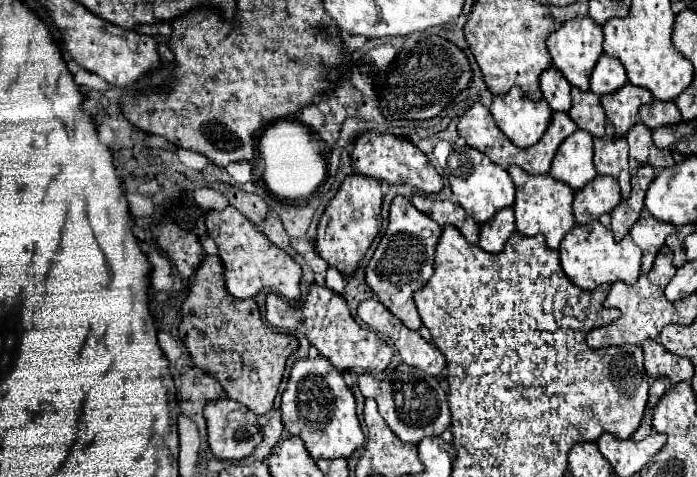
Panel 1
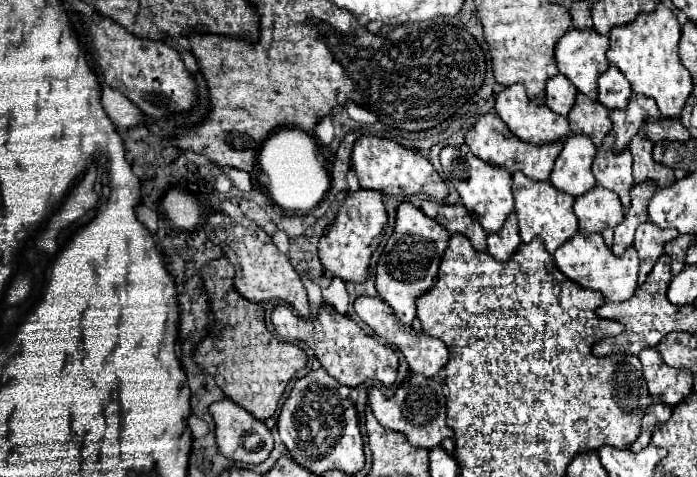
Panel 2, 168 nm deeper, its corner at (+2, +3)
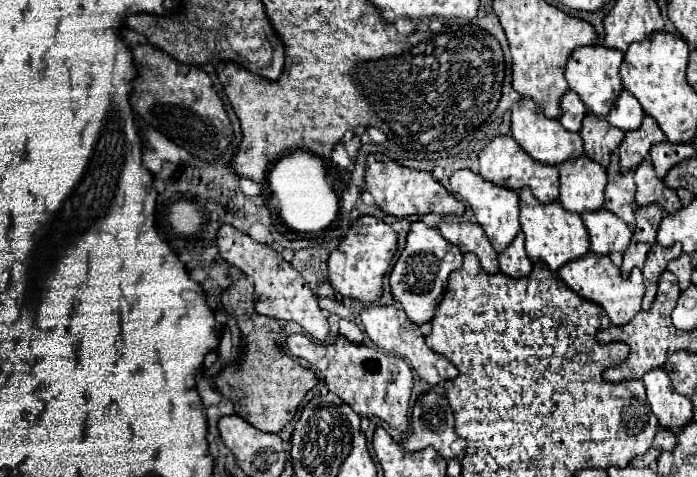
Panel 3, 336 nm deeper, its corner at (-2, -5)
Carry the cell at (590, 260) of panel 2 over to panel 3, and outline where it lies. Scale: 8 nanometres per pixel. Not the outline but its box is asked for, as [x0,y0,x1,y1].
[558,252,644,326]

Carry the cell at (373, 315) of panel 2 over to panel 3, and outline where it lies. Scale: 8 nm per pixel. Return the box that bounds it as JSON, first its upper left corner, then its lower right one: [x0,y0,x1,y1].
[360,304,458,386]

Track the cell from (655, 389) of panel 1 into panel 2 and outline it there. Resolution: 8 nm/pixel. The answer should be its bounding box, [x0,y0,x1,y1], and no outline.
[630,402,672,452]

